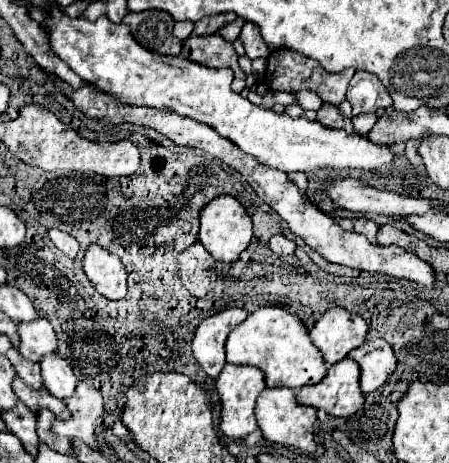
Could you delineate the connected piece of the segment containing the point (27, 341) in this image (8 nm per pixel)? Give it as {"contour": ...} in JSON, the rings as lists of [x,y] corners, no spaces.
{"contour":[[[40,317],[30,323],[18,325],[18,335],[20,335],[20,353],[34,363],[40,363],[44,355],[56,353],[58,351],[58,339],[48,323],[48,319]]]}

